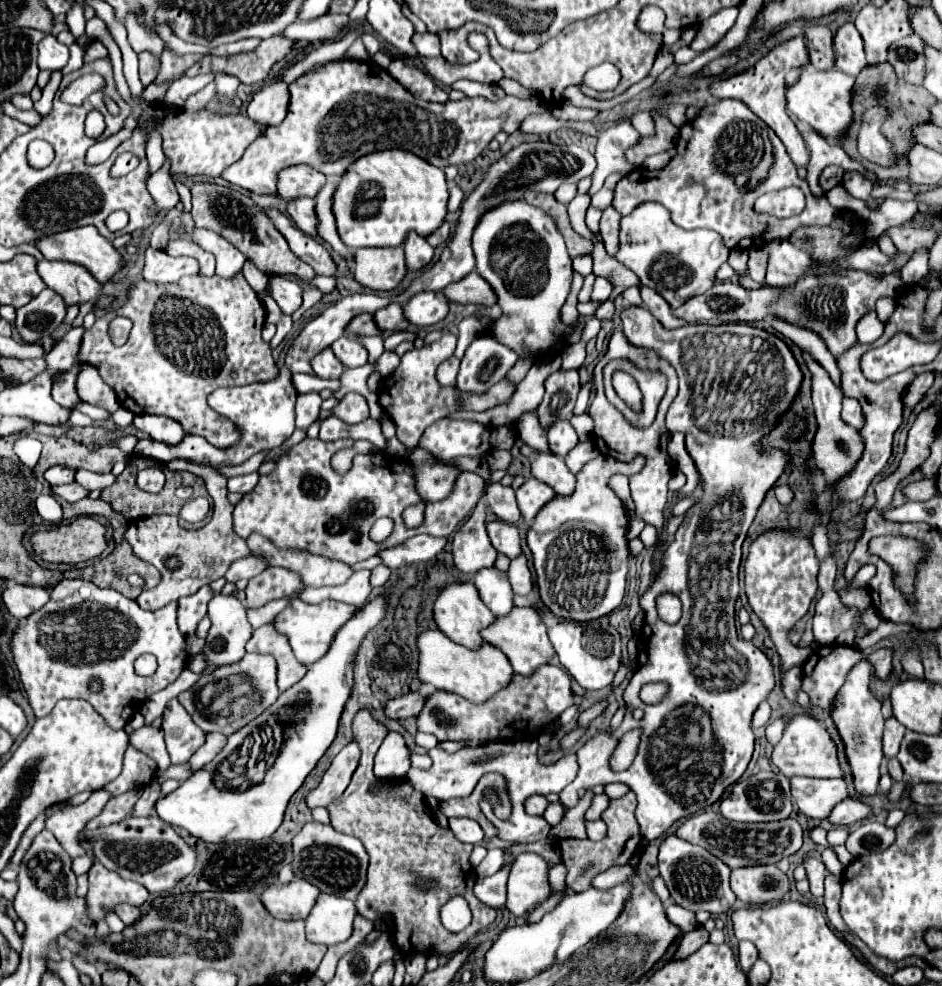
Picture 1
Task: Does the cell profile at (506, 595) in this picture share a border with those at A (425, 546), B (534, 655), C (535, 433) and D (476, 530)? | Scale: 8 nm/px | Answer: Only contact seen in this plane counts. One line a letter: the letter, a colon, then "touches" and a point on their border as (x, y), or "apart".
A: apart
B: touches (508, 613)
C: apart
D: touches (481, 569)

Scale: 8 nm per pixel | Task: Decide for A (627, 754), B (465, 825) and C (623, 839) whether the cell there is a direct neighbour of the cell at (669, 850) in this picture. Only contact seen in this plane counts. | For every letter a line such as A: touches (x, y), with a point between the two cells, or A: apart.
A: apart
B: apart
C: apart

